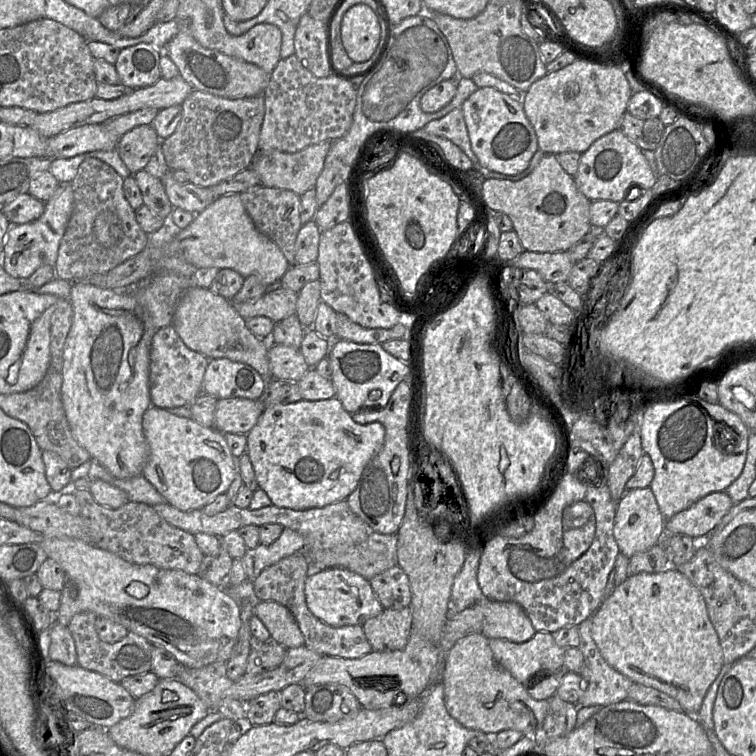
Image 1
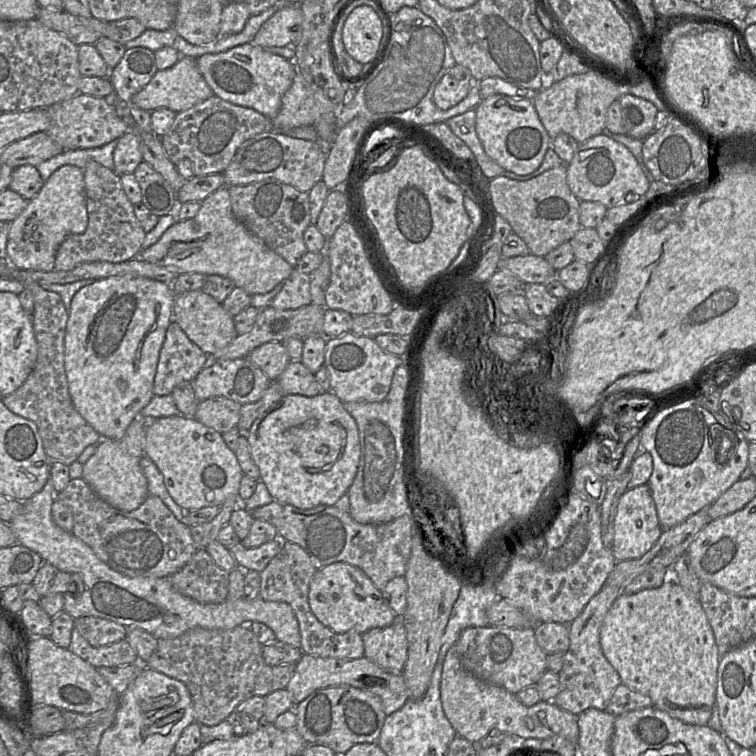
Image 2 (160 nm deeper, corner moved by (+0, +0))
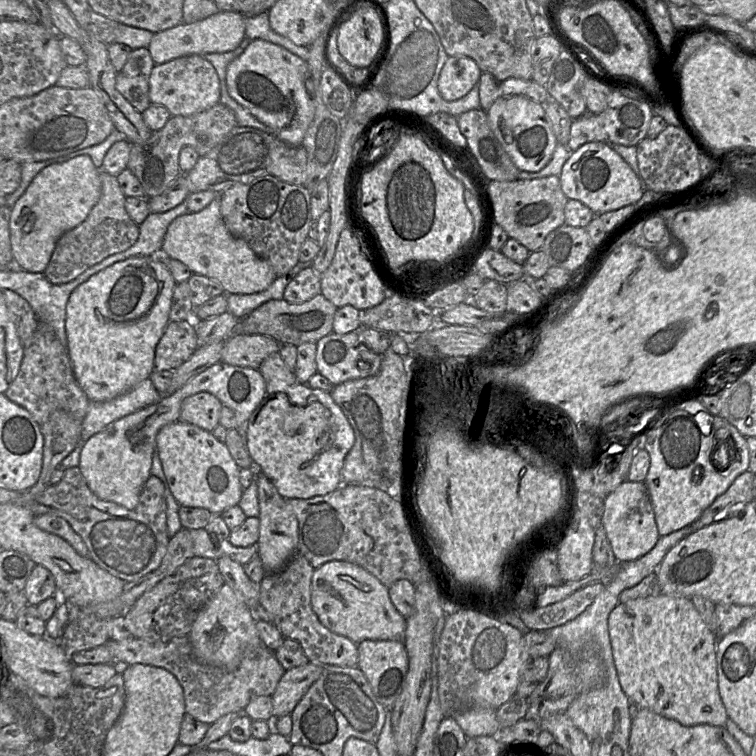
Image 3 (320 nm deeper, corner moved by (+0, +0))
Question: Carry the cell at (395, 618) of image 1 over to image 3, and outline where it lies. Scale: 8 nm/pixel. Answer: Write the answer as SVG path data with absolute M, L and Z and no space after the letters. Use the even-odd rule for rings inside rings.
M364 640L357 644L357 667L369 682L378 702L391 711L408 672L402 640Z

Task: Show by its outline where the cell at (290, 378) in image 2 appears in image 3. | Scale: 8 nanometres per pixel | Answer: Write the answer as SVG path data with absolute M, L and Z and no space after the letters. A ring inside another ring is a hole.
M278 352L269 354L261 363L258 370L266 384L266 395L282 392L299 383L294 371L290 370Z

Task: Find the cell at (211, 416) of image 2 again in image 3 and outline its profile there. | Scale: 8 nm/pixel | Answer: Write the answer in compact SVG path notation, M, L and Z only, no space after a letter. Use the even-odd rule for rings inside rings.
M198 392L185 398L179 420L211 432L218 424L222 403L209 392Z

